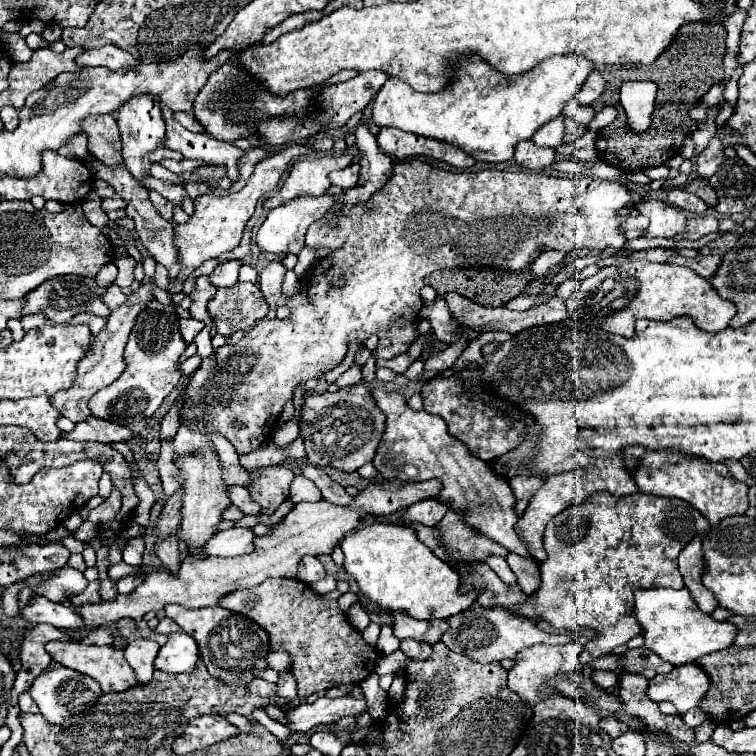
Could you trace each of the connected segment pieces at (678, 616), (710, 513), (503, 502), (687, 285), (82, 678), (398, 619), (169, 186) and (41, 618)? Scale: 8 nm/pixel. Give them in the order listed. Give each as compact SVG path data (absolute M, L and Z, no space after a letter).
M653 588L653 590L637 590L635 592L635 614L643 626L645 646L653 650L661 660L681 666L689 664L705 654L729 648L737 636L737 626L731 622L719 622L711 614L701 614L697 604L687 588L669 590L669 588Z
M645 452L641 466L635 470L635 482L641 492L653 496L673 496L695 506L711 526L717 526L727 516L745 514L749 508L747 502L747 484L739 482L729 474L723 464L705 462L705 458L681 458L681 454L671 452Z
M371 388L371 394L377 406L387 416L387 428L377 448L377 454L373 458L375 470L385 480L401 480L401 482L421 482L421 480L439 478L443 482L441 498L453 502L449 506L451 510L463 512L465 522L469 526L489 536L491 540L497 540L509 552L529 558L529 552L525 550L525 546L521 544L515 532L515 524L519 516L513 512L515 496L509 484L503 478L497 478L489 468L489 464L481 462L479 458L473 458L465 444L449 436L447 424L441 416L427 414L425 410L421 412L411 410L405 398L401 398L399 394L389 394L379 388Z
M627 260L621 266L601 268L595 276L583 278L579 284L579 290L575 290L567 298L567 306L569 306L571 320L581 320L583 324L589 324L589 326L595 324L597 328L601 328L605 332L621 334L625 338L633 336L635 320L639 320L639 318L669 322L679 316L691 316L693 322L697 324L697 328L701 328L705 332L719 332L719 330L725 330L729 326L729 320L735 316L735 304L719 298L717 292L713 290L713 286L709 284L709 280L699 278L693 270L689 270L685 266L655 264L655 262L645 262L645 260L641 260L641 262Z
M55 668L55 670L45 670L43 674L39 674L29 690L31 698L35 700L35 704L39 706L43 718L51 724L61 724L63 720L69 718L69 714L79 714L83 712L85 708L93 706L97 702L97 698L103 694L101 692L101 686L97 680L85 676L85 674L79 674L75 670L69 670L69 668Z
M401 612L391 614L391 616L393 616L393 632L399 640L403 640L403 638L423 640L423 634L427 632L427 622L419 622L419 620L409 618Z
M153 176L145 178L143 186L149 188L149 190L157 190L157 192L161 192L169 202L173 202L173 204L177 204L177 206L181 206L183 196L187 194L185 188L183 188L181 184L175 184L175 182L169 182L169 180L157 180L157 178L153 178Z
M35 596L29 600L29 604L21 610L21 616L27 622L45 622L51 626L61 626L61 628L75 628L79 626L83 620L75 614L75 610L67 604L57 604L51 602L43 596Z

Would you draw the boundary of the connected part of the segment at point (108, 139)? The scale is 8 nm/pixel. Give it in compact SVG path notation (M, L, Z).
M101 114L97 118L85 118L85 134L89 138L89 152L105 164L121 164L121 140L119 128L113 116Z

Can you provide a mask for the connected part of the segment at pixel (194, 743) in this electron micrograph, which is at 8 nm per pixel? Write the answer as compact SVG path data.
M199 716L189 720L185 732L175 738L173 752L187 754L187 752L203 750L231 736L237 736L237 728L229 724L223 716Z

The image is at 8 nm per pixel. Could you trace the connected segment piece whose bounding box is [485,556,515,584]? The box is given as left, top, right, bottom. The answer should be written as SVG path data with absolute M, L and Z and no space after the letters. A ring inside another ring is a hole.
M489 556L485 562L489 564L489 568L491 568L505 584L515 584L515 574L513 574L511 568L507 566L505 558L501 558L501 556Z

